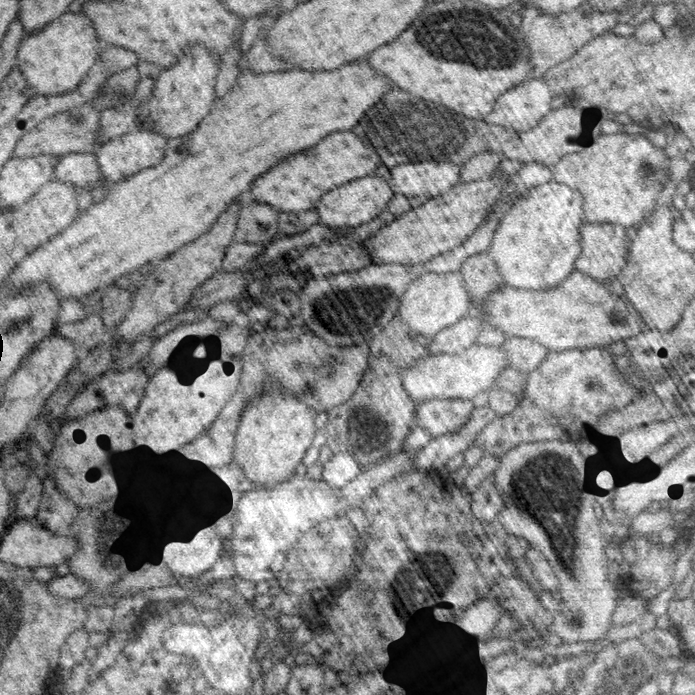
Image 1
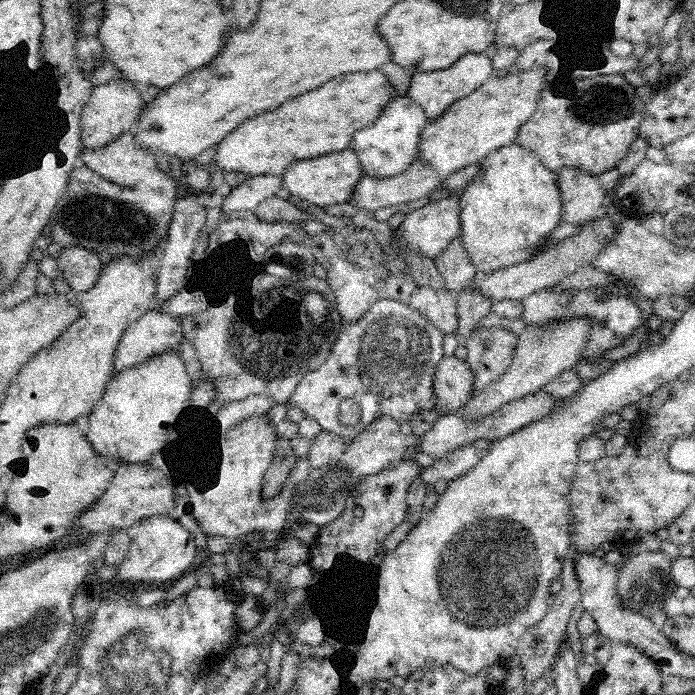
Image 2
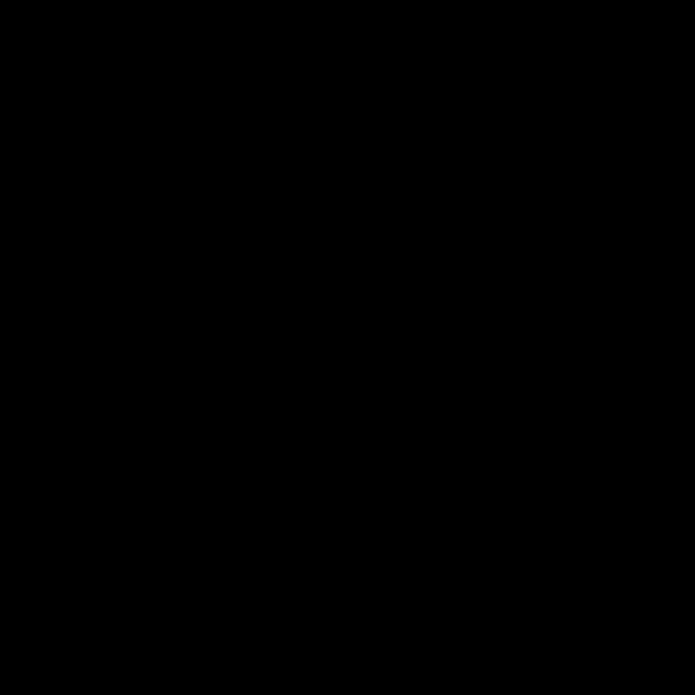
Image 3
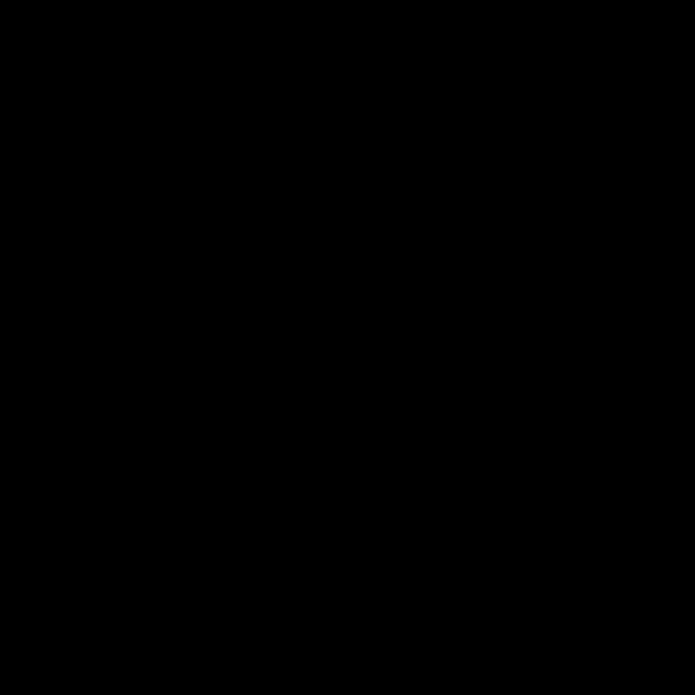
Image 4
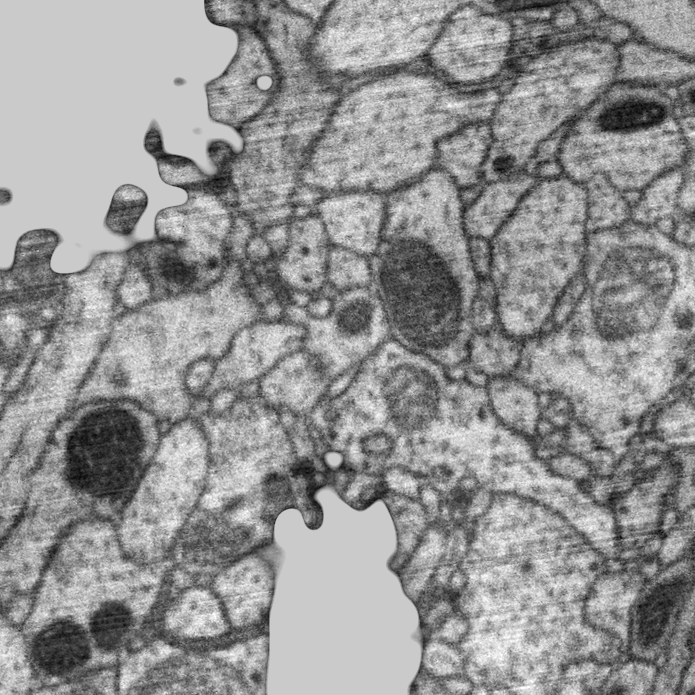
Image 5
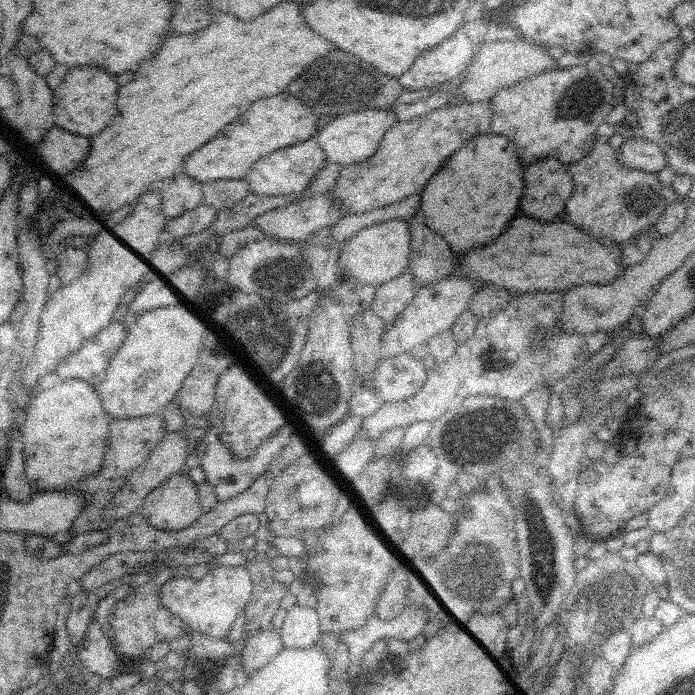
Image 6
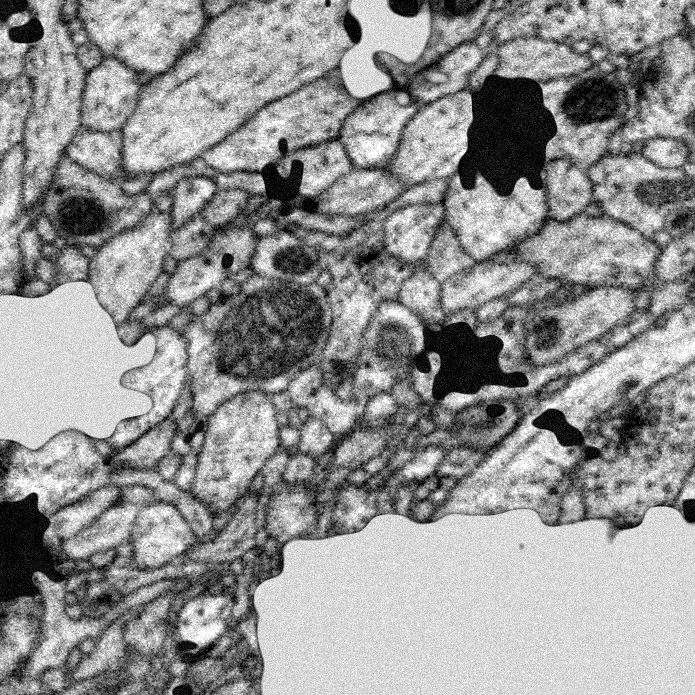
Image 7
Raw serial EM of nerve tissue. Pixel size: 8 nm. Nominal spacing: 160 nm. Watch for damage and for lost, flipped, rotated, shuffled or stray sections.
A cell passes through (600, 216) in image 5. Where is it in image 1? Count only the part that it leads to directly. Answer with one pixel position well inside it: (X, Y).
(605, 249)

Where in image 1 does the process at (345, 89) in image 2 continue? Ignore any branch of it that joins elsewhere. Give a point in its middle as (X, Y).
(295, 186)

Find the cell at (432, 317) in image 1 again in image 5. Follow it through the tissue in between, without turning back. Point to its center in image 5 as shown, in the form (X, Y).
(483, 218)

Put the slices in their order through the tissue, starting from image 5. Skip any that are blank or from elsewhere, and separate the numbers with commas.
5, 2, 7, 6, 1

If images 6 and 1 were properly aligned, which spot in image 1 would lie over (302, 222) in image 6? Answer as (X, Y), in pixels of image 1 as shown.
(377, 262)

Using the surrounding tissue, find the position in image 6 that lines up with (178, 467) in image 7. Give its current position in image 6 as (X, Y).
(194, 452)

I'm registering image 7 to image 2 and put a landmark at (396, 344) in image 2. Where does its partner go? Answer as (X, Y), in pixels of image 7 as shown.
(396, 344)

